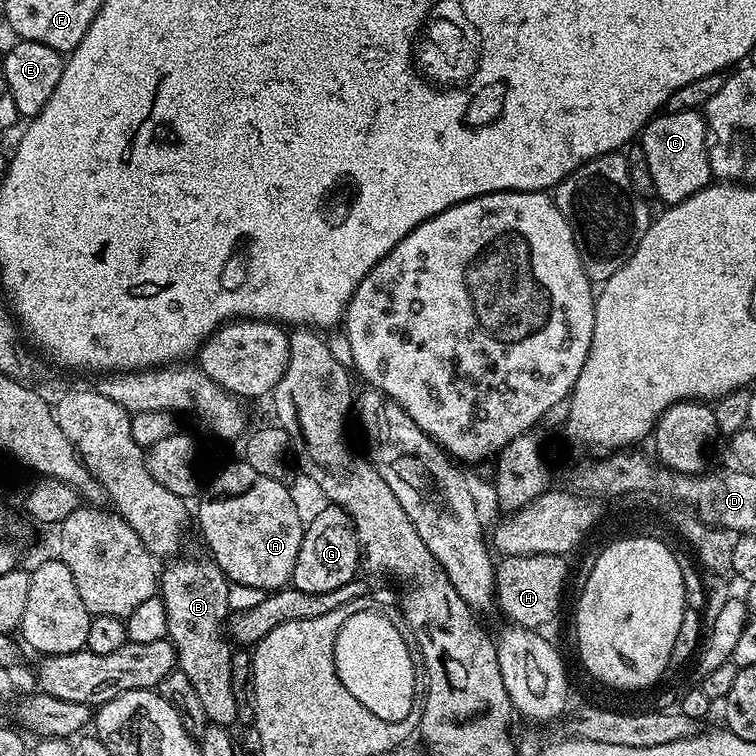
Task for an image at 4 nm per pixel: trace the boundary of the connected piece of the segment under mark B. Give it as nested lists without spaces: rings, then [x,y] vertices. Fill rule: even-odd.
[[[211,559],[196,560],[193,564],[172,564],[158,576],[158,595],[166,606],[168,623],[167,639],[176,649],[176,663],[179,671],[190,678],[195,693],[208,719],[208,724],[235,725],[236,711],[240,704],[230,682],[233,645],[226,635],[226,619],[230,614],[228,606],[228,585],[230,581]]]

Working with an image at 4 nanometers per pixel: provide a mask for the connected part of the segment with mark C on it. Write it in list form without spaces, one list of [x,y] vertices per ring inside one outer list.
[[[661,111],[639,132],[638,144],[639,140],[648,176],[652,179],[652,188],[661,200],[661,205],[681,204],[686,198],[707,188],[713,179],[712,167],[708,161],[708,126],[699,111]]]

